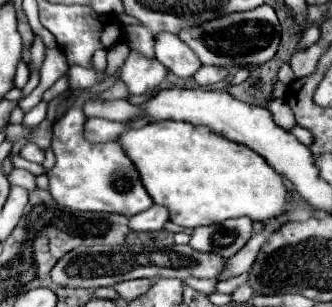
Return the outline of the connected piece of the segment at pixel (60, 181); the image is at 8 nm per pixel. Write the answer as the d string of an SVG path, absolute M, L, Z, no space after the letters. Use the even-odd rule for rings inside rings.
M117 80L105 92L93 94L89 90L81 92L77 100L67 108L67 112L53 124L53 152L55 152L55 166L51 168L49 176L49 192L57 200L57 204L69 210L89 210L89 212L121 212L125 216L135 216L145 208L151 208L153 200L145 192L145 186L139 178L139 172L131 158L125 154L121 144L93 144L85 140L85 122L87 116L83 112L83 104L99 98L99 100L115 100L115 98L129 98L131 92L127 86Z

